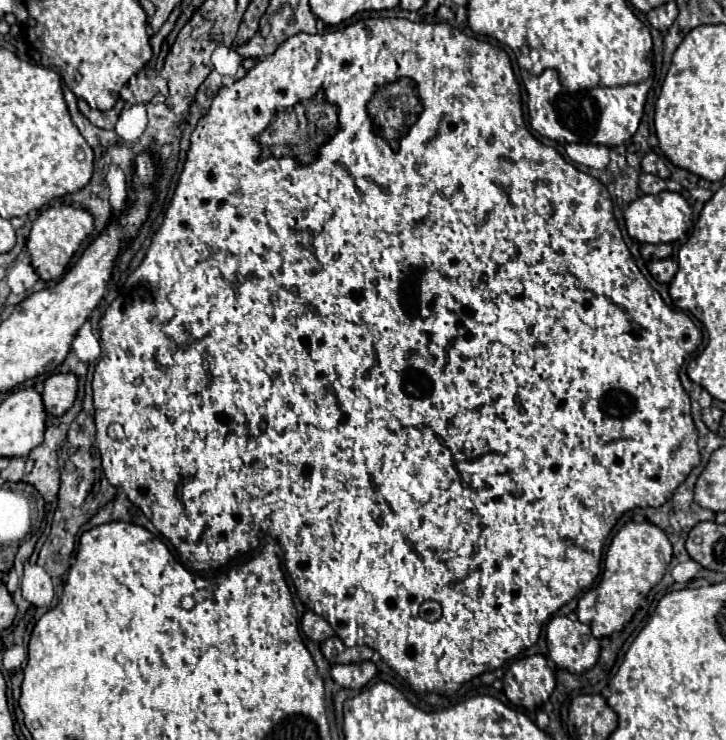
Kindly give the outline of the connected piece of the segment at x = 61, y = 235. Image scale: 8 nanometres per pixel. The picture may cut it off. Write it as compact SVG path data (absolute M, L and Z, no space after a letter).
M52 206L48 210L44 210L30 228L30 236L26 242L28 254L30 254L30 264L36 270L36 274L40 276L40 280L48 282L48 280L56 280L60 278L72 256L76 254L76 250L80 248L80 244L94 232L94 220L88 212L74 208L74 206Z

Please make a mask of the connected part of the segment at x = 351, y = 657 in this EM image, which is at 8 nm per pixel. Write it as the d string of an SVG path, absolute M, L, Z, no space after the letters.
M332 636L322 644L322 654L330 664L350 664L350 662L362 662L366 658L370 660L374 650L372 648L366 650L366 646L348 648L342 644L342 640L338 636Z

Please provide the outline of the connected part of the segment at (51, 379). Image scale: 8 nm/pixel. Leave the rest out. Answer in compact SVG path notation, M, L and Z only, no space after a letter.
M52 374L52 376L48 376L44 382L44 390L42 390L44 410L50 416L60 418L74 404L76 390L78 390L78 384L76 384L74 374Z

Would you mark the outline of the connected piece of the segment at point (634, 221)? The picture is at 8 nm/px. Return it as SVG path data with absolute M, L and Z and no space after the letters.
M664 190L656 196L640 196L626 208L624 218L626 218L626 230L630 238L642 244L662 244L662 242L676 242L676 240L684 242L692 228L692 210L688 202L680 194L670 190Z

